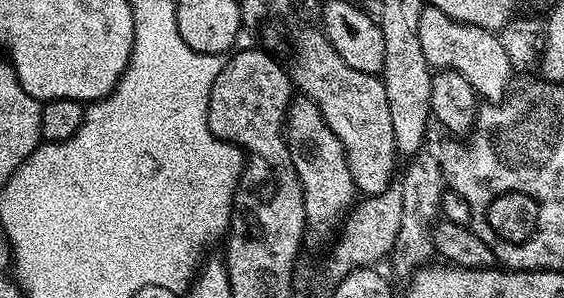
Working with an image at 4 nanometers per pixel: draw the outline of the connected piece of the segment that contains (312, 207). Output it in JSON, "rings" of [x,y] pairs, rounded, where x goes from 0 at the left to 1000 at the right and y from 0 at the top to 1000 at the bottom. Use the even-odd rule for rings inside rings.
{"rings":[[[527,319],[514,339],[505,389],[505,477],[516,507],[516,547],[523,547],[523,587],[530,587],[537,628],[543,745],[562,768],[596,758],[617,718],[637,638],[622,601],[608,480],[580,426],[566,359],[548,326]]]}

